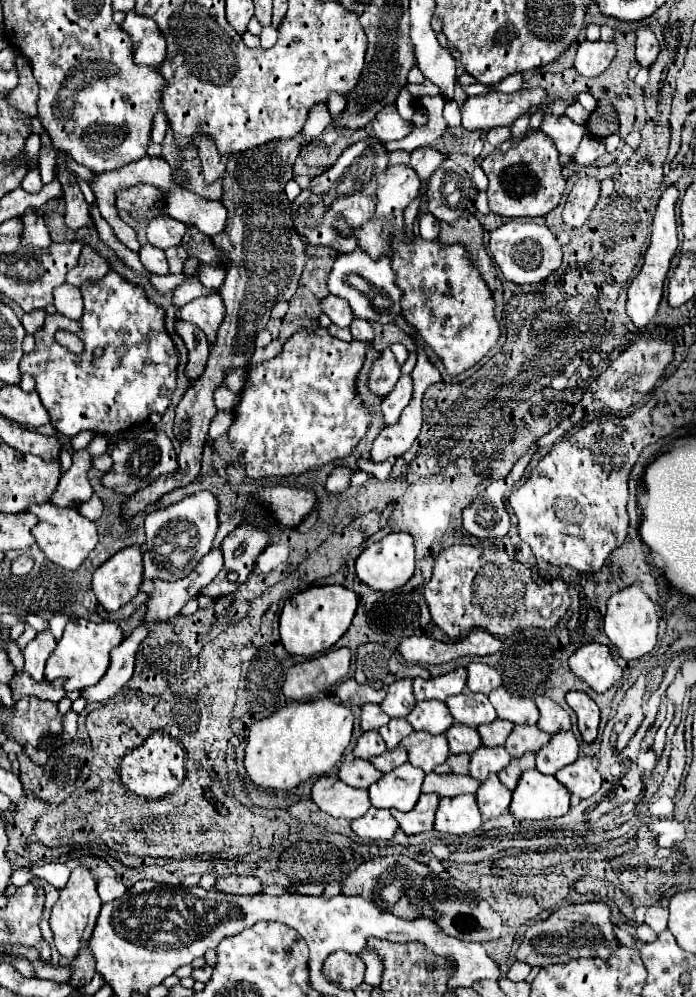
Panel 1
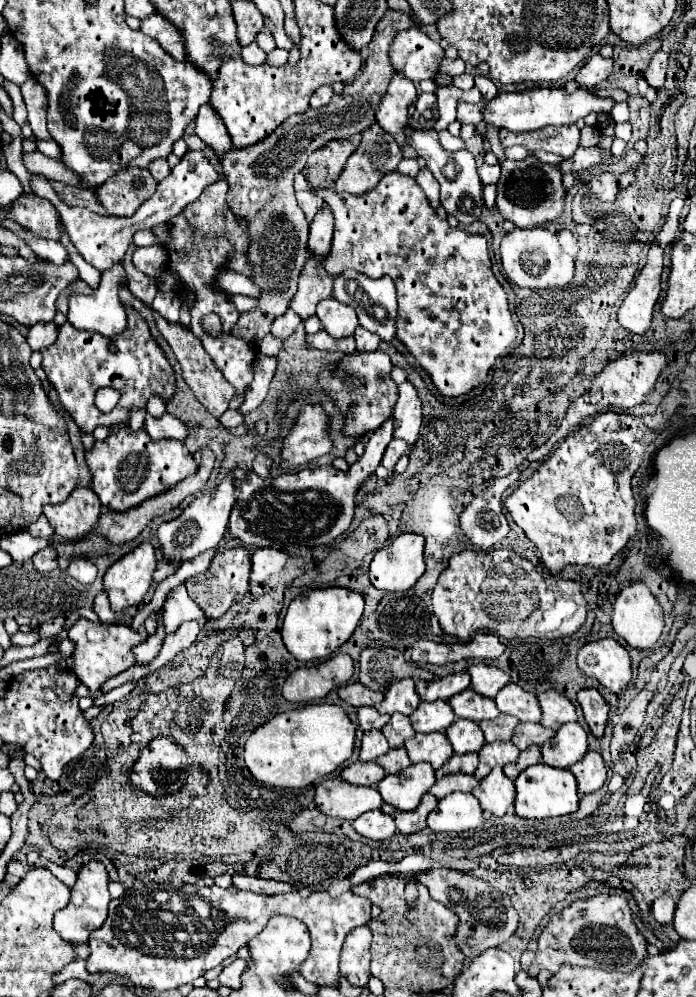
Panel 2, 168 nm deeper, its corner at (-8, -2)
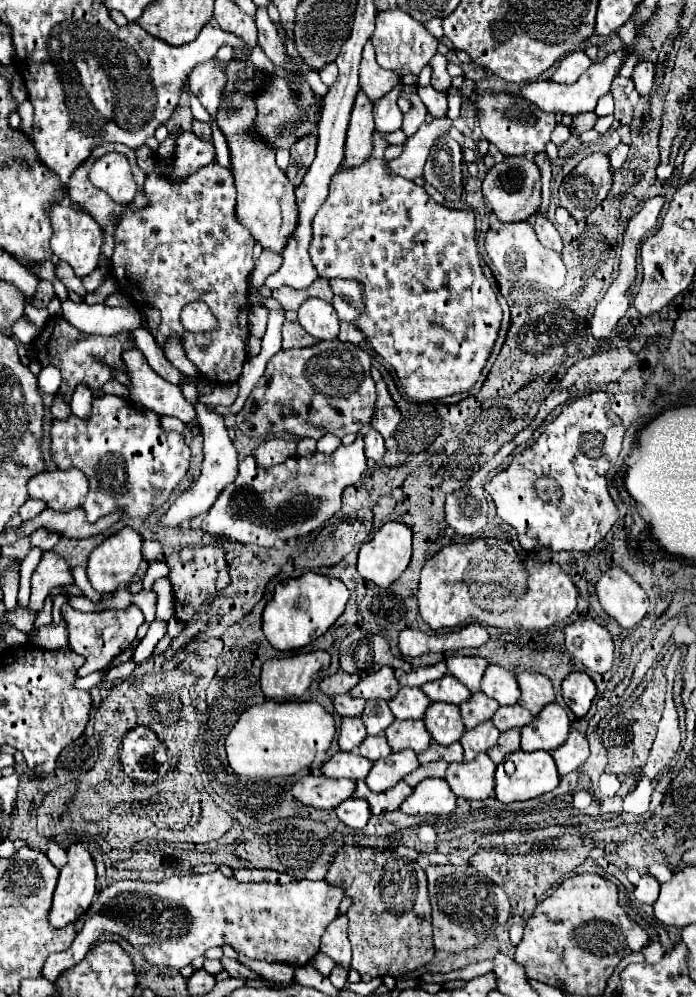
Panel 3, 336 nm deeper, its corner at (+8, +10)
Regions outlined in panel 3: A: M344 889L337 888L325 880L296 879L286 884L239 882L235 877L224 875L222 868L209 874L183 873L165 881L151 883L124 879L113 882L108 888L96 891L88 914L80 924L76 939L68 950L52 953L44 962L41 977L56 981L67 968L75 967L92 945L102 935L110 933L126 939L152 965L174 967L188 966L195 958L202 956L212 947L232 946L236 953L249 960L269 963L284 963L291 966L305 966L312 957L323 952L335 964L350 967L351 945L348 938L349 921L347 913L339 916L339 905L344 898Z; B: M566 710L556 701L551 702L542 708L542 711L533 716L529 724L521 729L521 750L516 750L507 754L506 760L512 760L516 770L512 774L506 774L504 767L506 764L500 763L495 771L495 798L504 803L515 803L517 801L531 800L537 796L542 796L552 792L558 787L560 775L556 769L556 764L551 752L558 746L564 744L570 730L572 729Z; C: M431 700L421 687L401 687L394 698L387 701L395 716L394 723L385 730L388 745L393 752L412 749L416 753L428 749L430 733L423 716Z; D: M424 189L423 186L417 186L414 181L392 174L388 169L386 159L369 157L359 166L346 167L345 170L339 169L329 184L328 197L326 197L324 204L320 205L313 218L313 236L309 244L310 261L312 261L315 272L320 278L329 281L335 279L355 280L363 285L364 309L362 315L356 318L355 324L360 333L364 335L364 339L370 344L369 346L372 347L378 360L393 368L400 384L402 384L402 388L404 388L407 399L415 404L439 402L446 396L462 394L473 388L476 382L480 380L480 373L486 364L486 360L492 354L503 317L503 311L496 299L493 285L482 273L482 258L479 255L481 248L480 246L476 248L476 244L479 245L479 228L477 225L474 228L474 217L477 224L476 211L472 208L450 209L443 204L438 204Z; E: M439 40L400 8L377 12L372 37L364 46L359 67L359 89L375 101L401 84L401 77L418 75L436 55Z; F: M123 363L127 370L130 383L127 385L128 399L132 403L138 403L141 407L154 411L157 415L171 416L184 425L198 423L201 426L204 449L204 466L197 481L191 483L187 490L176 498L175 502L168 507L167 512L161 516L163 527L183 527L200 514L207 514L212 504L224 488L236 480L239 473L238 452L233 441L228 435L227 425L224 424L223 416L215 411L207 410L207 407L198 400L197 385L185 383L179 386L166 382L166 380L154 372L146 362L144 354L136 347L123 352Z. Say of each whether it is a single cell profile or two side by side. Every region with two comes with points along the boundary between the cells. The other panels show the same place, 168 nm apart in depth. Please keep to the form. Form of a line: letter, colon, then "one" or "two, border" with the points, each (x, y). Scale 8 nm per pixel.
A: two, border (338, 914), (321, 934), (319, 950)
B: two, border (521, 750), (533, 751), (535, 749), (543, 749), (550, 753)
C: two, border (395, 719), (409, 718), (422, 719)
D: one
E: two, border (370, 39), (376, 62), (381, 67), (394, 71), (400, 77)
F: two, border (181, 387), (181, 393), (195, 408), (196, 420)

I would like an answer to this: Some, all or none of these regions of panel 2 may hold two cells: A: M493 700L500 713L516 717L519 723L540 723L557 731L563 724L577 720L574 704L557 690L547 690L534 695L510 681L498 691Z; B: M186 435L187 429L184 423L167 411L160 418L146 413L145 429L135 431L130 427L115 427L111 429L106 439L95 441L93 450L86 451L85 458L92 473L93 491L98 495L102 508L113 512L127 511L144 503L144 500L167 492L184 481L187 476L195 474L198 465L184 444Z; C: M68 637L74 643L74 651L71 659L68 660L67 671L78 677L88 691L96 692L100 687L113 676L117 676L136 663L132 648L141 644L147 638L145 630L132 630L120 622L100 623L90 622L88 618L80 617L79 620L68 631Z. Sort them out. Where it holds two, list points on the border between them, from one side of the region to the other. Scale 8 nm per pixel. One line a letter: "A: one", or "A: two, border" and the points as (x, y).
A: two, border (536, 695), (541, 710), (540, 722)
B: two, border (145, 428), (145, 431), (153, 439), (173, 438), (182, 441)
C: one

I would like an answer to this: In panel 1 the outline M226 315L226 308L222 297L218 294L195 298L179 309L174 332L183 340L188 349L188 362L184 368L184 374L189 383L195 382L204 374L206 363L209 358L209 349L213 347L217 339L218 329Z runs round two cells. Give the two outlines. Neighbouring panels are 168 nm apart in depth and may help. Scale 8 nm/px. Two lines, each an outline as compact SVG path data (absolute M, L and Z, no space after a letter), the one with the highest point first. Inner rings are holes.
M218 294L195 298L179 309L178 318L191 322L205 334L209 347L213 347L217 339L218 329L226 315L222 297Z
M177 318L174 324L174 332L183 340L188 349L188 362L184 368L184 374L189 383L195 382L204 374L209 358L209 345L204 333L197 326Z

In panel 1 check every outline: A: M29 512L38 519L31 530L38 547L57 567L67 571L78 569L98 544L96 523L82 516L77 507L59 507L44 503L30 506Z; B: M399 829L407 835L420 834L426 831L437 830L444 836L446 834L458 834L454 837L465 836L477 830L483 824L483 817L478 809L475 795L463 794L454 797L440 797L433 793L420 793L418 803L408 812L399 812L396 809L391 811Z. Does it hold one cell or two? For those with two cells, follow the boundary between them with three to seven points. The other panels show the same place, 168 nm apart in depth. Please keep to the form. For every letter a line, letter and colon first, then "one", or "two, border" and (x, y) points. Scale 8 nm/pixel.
A: one
B: two, border (441, 797), (435, 807), (432, 819), (433, 829)

